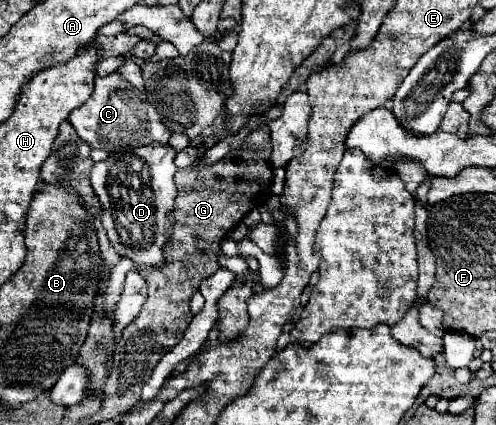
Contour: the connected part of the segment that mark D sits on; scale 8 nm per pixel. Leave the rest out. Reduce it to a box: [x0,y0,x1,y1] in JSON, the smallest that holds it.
[90,145,178,269]

